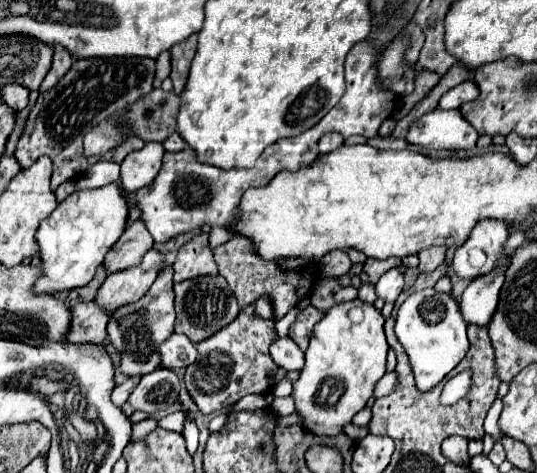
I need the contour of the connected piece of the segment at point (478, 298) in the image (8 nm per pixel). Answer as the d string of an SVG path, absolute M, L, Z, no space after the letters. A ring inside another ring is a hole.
M494 269L492 273L486 273L484 277L476 277L464 291L460 311L466 323L474 325L488 325L492 319L496 305L498 305L498 293L504 283L504 269Z

